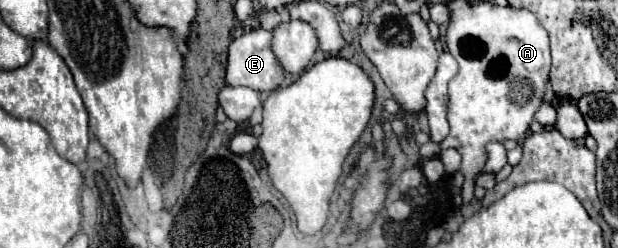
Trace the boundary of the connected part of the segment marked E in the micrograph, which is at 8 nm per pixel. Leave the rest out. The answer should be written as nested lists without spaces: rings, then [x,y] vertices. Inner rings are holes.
[[[251,30],[247,34],[237,36],[229,46],[229,62],[227,62],[227,84],[229,86],[247,86],[257,92],[273,92],[285,80],[285,70],[279,66],[275,52],[271,50],[271,32],[269,30]]]

